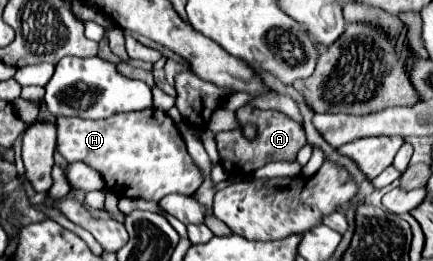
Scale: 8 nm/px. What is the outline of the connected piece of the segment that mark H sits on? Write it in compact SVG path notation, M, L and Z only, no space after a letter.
M155 108L133 112L133 114L115 114L107 120L81 120L81 118L57 118L57 150L63 154L67 162L85 162L95 168L105 180L107 188L113 188L119 196L129 198L145 198L159 202L167 194L185 194L191 196L203 184L203 174L189 156L185 142L173 124L173 120L161 112L161 120L157 120Z

